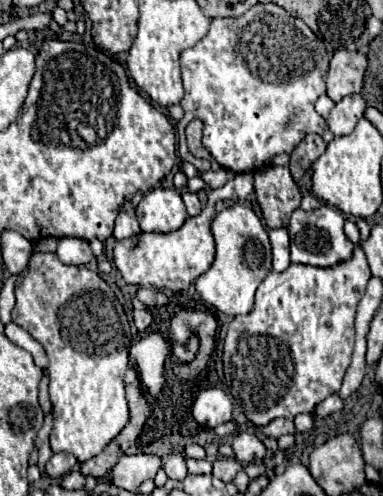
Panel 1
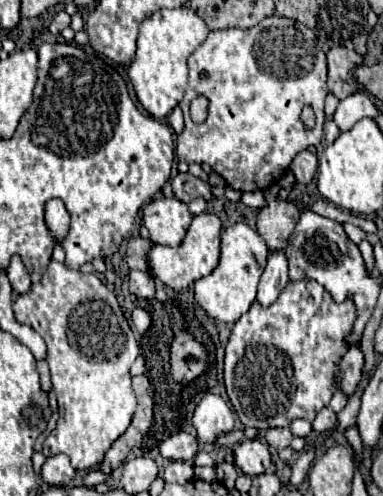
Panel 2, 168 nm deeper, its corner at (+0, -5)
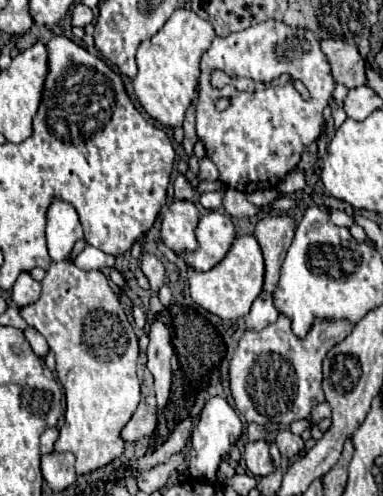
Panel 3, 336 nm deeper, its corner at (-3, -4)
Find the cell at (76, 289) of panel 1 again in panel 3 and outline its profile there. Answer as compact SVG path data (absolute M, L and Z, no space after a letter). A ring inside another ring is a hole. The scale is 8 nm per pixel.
M67 260L53 262L45 278L41 280L41 288L43 290L39 300L19 308L19 314L31 328L35 328L45 336L57 360L59 382L65 388L65 424L59 428L55 450L73 452L77 458L75 462L77 474L87 474L123 454L125 442L119 438L119 434L135 414L135 408L139 406L141 398L139 380L135 374L137 356L139 356L137 336L123 306L119 304L117 294L109 288L103 272L83 272Z

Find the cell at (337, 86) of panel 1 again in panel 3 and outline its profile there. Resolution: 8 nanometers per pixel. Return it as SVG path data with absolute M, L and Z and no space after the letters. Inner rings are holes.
M323 40L321 50L327 56L327 62L331 66L331 72L337 84L347 86L349 90L367 84L365 62L357 46L351 46L341 40Z

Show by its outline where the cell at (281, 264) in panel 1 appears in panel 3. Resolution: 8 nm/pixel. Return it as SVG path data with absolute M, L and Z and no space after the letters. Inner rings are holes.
M259 296L253 306L251 306L251 312L249 316L245 318L247 322L247 328L251 330L261 330L265 328L267 324L275 322L279 316L279 310L275 308L275 302L273 302L273 296Z

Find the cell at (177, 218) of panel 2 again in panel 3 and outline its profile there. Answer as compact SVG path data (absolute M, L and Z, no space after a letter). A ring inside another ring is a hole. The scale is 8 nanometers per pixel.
M173 200L163 210L161 220L161 240L171 248L173 252L183 250L195 250L195 228L199 222L199 210L189 200Z

